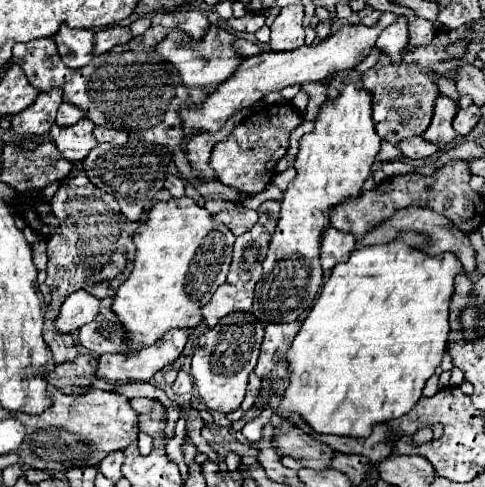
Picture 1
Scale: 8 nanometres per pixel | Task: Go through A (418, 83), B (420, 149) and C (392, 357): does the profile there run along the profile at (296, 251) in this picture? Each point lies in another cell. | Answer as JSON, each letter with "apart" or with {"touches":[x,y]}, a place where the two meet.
{"A":{"touches":[372,115]},"B":"apart","C":{"touches":[318,292]}}

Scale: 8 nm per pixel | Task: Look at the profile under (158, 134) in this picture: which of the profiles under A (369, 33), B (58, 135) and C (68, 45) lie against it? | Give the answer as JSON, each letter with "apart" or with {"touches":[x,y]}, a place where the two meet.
{"A":{"touches":[189,106]},"B":{"touches":[90,120]},"C":{"touches":[64,62]}}

